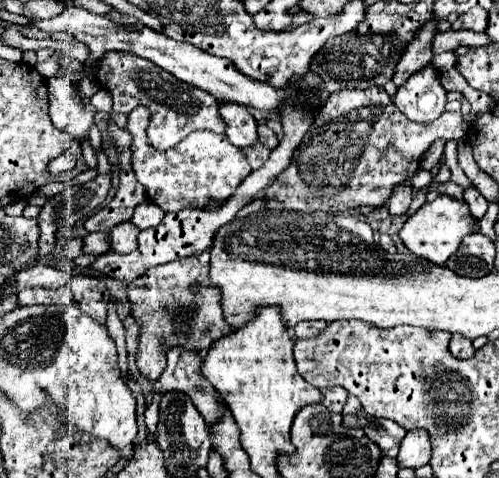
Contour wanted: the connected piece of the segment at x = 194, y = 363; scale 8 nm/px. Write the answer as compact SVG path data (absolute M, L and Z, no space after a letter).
M170 349L168 367L160 375L160 379L154 381L152 389L154 393L180 389L192 395L196 409L202 413L206 421L208 433L212 433L212 425L222 419L226 409L222 405L222 399L210 387L210 383L202 377L200 365L202 365L202 359L198 353L192 353L188 349Z

